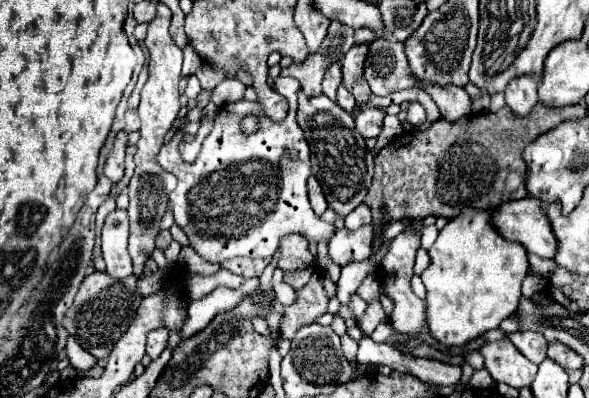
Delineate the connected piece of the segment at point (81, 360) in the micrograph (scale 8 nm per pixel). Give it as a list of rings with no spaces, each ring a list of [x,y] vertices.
[[[67,337],[67,345],[65,345],[65,353],[67,353],[67,359],[69,359],[70,365],[79,371],[87,371],[87,369],[91,369],[91,367],[97,364],[97,359],[91,355],[91,353],[87,353],[87,351],[83,351],[81,349],[81,345],[75,341],[75,337]]]

